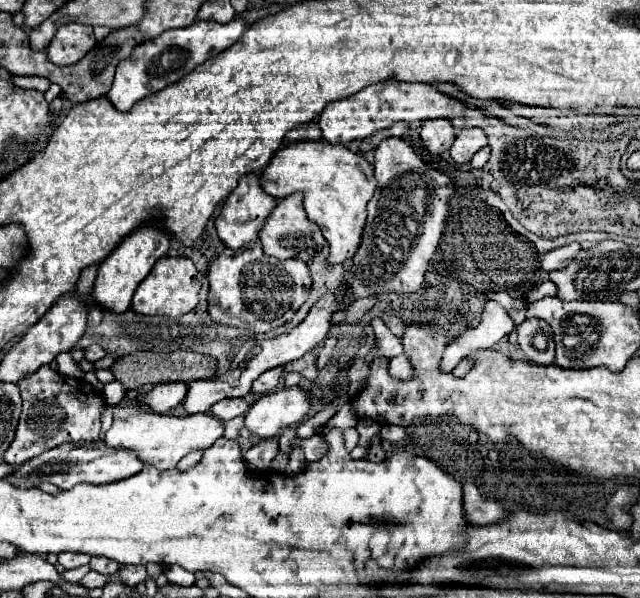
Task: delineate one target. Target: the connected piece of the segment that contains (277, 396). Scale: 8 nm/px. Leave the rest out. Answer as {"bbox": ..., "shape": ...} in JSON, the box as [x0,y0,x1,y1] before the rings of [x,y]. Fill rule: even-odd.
{"bbox":[245,387,309,439],"shape":[[[299,387],[279,389],[263,395],[245,413],[245,427],[259,439],[277,437],[285,427],[301,421],[309,413],[307,393]]]}

